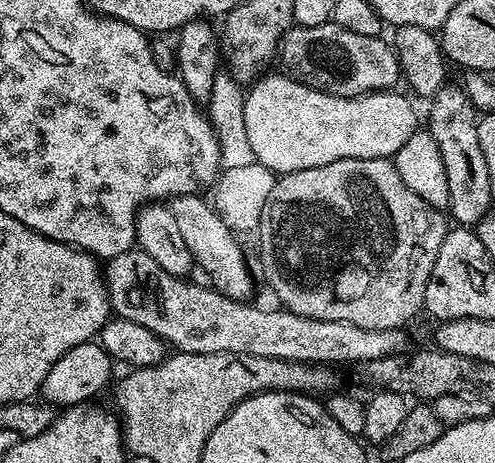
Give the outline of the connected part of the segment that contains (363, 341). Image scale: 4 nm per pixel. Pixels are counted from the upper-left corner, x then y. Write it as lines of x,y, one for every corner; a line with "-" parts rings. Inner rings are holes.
132,249
106,262
104,283
112,312
153,332
178,352
225,353
289,360
290,363
336,365
373,361
402,354
406,332
393,329
361,329
348,322
317,321
286,309
263,309
250,302
225,297
210,286
189,283
171,275
144,251

